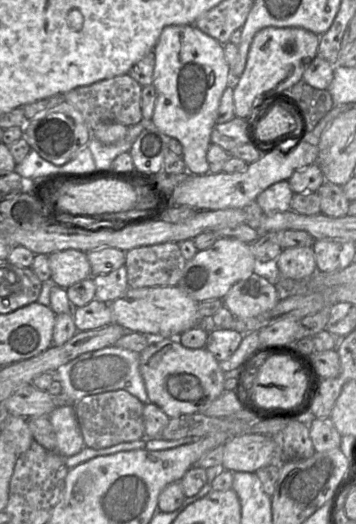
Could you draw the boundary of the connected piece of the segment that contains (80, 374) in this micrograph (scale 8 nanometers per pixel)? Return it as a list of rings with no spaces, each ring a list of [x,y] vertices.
[[[116,345],[84,353],[60,366],[55,373],[62,385],[63,392],[74,402],[78,402],[86,396],[116,390],[127,391],[143,404],[150,402],[140,372],[140,353]]]

